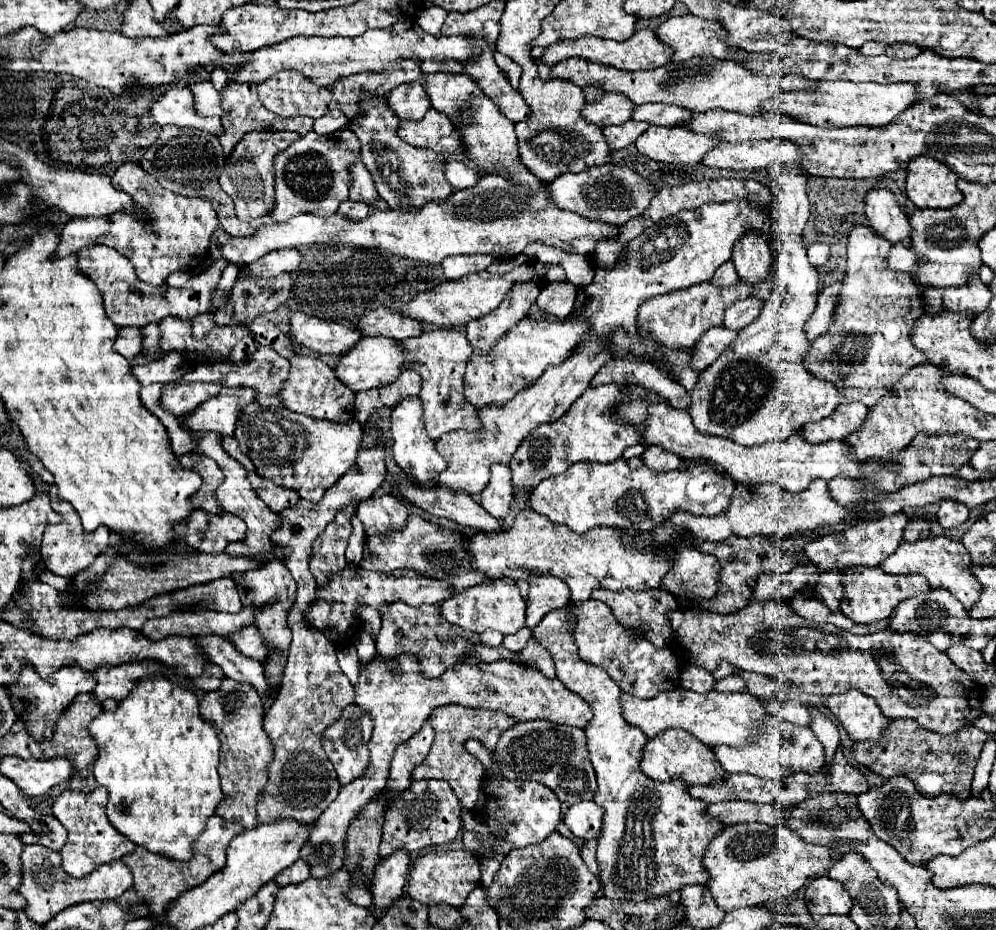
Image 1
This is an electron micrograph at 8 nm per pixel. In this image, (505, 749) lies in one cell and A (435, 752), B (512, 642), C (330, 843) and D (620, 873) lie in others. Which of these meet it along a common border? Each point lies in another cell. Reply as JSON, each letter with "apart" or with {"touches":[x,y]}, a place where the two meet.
{"A":{"touches":[502,733]},"B":"apart","C":{"touches":[553,721]},"D":{"touches":[591,764]}}

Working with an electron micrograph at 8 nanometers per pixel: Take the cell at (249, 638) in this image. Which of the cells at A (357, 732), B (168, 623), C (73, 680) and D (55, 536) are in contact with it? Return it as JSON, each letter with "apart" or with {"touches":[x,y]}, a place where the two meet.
{"A":"apart","B":{"touches":[241,629]},"C":"apart","D":"apart"}

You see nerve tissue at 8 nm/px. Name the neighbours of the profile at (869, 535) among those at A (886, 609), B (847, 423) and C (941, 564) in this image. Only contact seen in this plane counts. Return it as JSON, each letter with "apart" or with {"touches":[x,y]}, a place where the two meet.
{"A":{"touches":[861,566]},"B":"apart","C":{"touches":[892,553]}}

